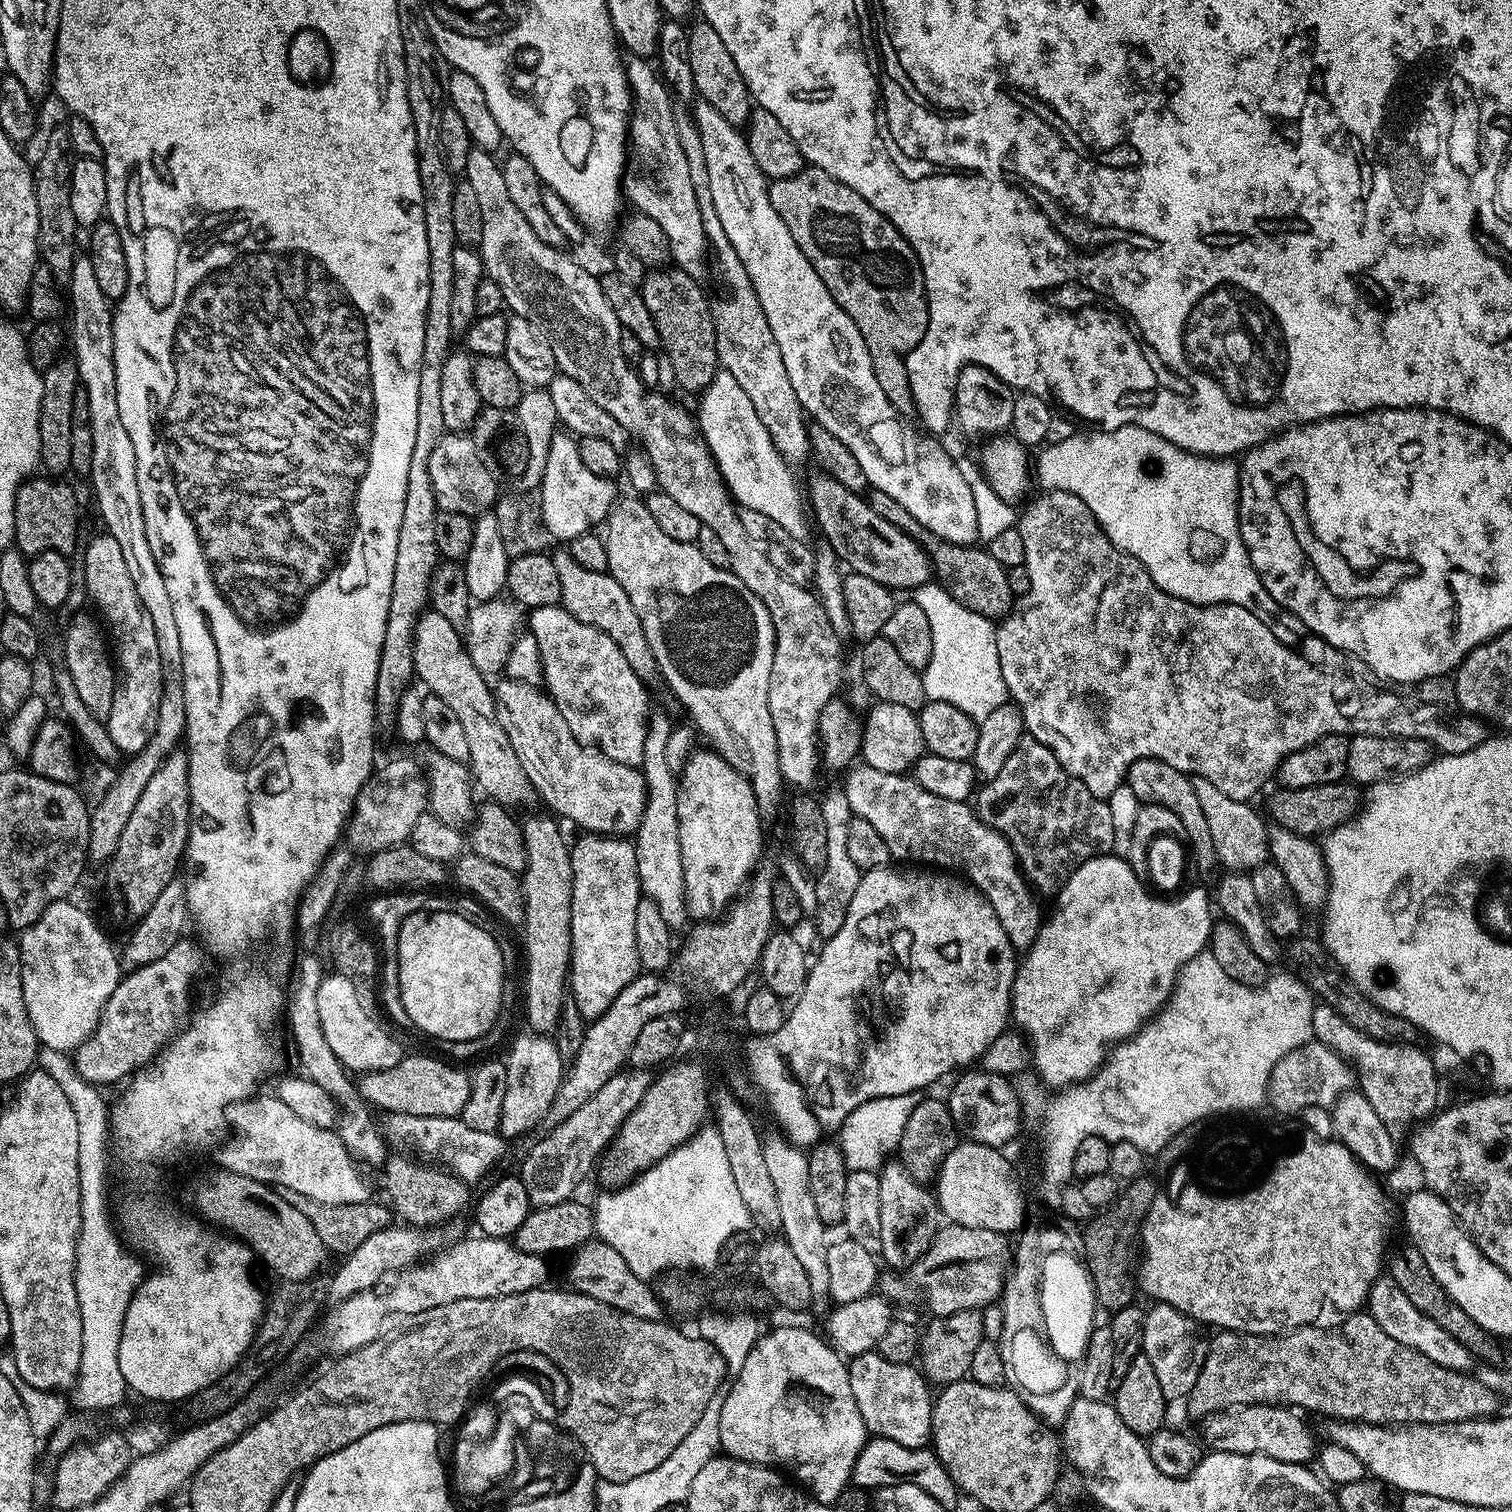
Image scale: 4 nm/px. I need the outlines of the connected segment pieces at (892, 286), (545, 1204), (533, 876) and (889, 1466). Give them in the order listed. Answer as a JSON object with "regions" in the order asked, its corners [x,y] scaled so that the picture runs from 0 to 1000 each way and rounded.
{"regions":[[[[534,110],[534,116],[528,114],[525,117],[511,120],[513,124],[509,121],[508,130],[512,139],[515,139],[515,144],[520,147],[522,153],[526,153],[525,160],[529,159],[529,161],[532,161],[530,168],[534,167],[533,171],[537,169],[536,173],[538,179],[542,177],[541,184],[544,184],[544,187],[548,185],[546,192],[550,190],[549,194],[553,193],[552,200],[554,200],[554,202],[562,208],[565,216],[567,216],[573,226],[573,231],[577,230],[575,239],[579,238],[578,250],[581,250],[586,263],[589,265],[595,274],[603,276],[606,269],[603,263],[604,255],[601,252],[601,235],[604,229],[607,229],[614,218],[614,194],[611,192],[611,177],[606,170],[605,165],[583,140],[578,139],[578,136],[570,131],[570,128],[562,126],[562,123],[554,120],[541,110]]],[[[421,708],[415,712],[411,711],[405,711],[393,726],[386,729],[372,742],[364,745],[362,750],[350,761],[343,777],[353,800],[363,799],[379,792],[386,759],[397,755],[397,757],[403,756],[412,740],[421,733],[422,729],[427,725],[433,714],[432,710],[429,708]]],[[[347,542],[345,547],[349,562],[349,573],[345,577],[347,595],[345,616],[347,627],[349,629],[349,677],[353,683],[365,684],[368,682],[370,669],[373,667],[378,640],[378,565],[376,556],[373,556],[366,543]]],[[[575,952],[566,968],[565,974],[565,983],[579,985],[585,981],[585,974],[591,976],[590,979],[609,983],[614,989],[619,991],[626,999],[630,999],[636,991],[636,987],[631,978],[627,974],[624,968],[619,963],[616,957],[600,958],[591,952]]]]}

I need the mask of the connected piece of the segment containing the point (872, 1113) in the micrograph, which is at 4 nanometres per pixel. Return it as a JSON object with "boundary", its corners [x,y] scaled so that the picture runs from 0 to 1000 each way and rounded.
{"boundary":[[[608,722],[591,724],[574,728],[565,734],[554,748],[554,756],[558,765],[559,773],[581,776],[588,769],[589,765],[587,764],[589,762],[591,764],[595,760],[597,747],[599,747],[599,742],[602,742],[602,737],[604,731],[607,731],[608,727]]]}

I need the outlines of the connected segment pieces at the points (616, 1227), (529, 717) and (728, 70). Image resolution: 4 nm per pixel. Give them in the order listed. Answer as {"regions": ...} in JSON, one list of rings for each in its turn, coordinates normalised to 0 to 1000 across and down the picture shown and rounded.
{"regions":[[[[471,746],[461,749],[454,757],[446,760],[442,765],[437,767],[415,785],[399,790],[393,796],[393,801],[394,817],[413,832],[419,843],[426,841],[426,847],[429,841],[434,841],[434,839],[442,839],[442,836],[450,836],[450,839],[455,839],[455,836],[466,839],[466,836],[470,836],[474,839],[476,835],[476,829],[481,823],[481,820],[493,814],[495,812],[497,813],[499,810],[497,802],[491,795],[490,788],[485,782],[478,753],[475,749],[471,751]]],[[[338,448],[329,449],[327,462],[333,478],[337,482],[339,495],[351,511],[354,522],[360,525],[366,536],[392,552],[415,554],[423,548],[430,528],[430,522],[423,507],[409,505],[384,492],[374,480],[374,475],[372,475],[365,461],[354,453]]],[[[462,15],[455,21],[455,32],[456,33],[456,46],[459,48],[459,54],[462,65],[466,66],[482,83],[492,83],[495,81],[499,69],[495,63],[495,58],[480,33],[480,28],[475,25],[475,20],[467,15]]]]}

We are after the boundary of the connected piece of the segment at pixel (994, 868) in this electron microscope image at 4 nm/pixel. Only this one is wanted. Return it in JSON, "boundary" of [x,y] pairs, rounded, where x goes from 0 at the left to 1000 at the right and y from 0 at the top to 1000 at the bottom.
{"boundary":[[[567,505],[560,512],[557,526],[562,530],[565,539],[581,549],[590,567],[601,569],[595,570],[603,570],[606,573],[618,573],[622,575],[636,574],[641,584],[657,599],[670,625],[675,628],[682,627],[686,615],[690,613],[690,604],[676,579],[672,567],[673,565],[668,554],[649,542],[642,531],[623,528],[610,518],[601,515],[598,512]]]}

